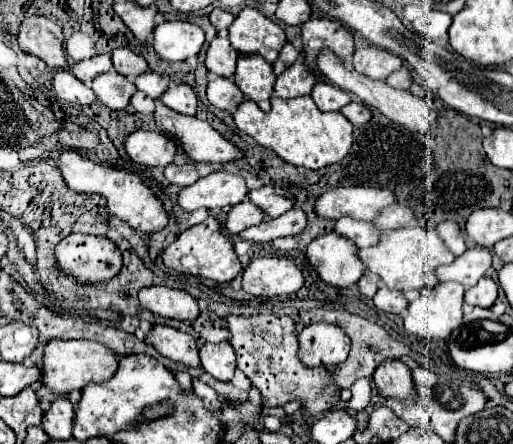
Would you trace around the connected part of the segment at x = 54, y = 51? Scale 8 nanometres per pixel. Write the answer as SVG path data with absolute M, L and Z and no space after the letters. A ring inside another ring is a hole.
M30 16L22 22L18 32L20 50L44 60L50 68L66 68L68 60L62 50L62 28L46 16Z

